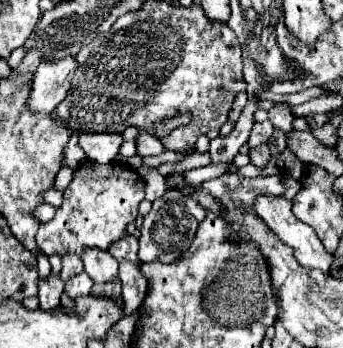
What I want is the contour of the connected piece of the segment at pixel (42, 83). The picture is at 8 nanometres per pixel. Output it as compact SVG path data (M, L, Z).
M68 56L64 60L44 60L32 82L32 94L28 98L28 108L32 112L50 114L68 94L72 76L76 72L76 58Z

